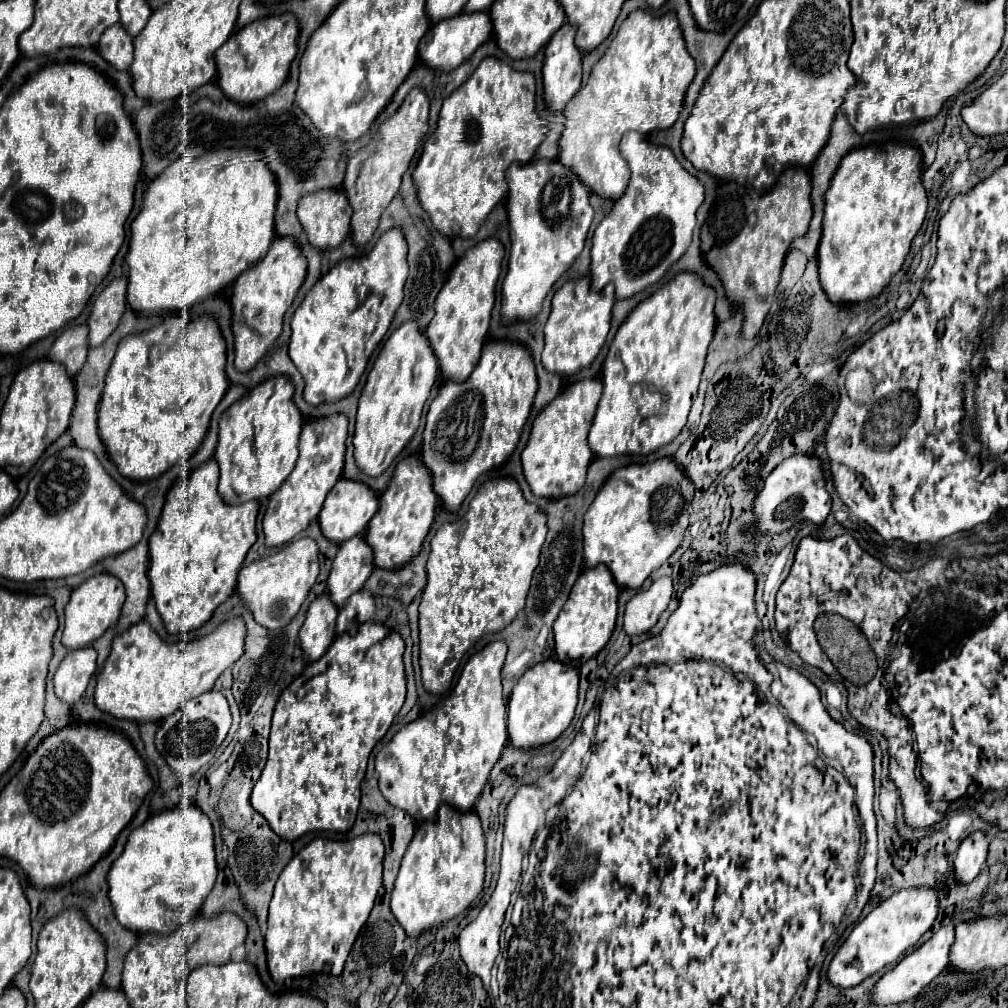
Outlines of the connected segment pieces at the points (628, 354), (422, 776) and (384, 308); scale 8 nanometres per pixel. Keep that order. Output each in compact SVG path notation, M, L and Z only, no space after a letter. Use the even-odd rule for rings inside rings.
M679 273L673 281L641 301L623 321L603 363L603 397L589 431L589 447L597 457L617 455L649 455L659 447L669 445L687 423L697 387L701 381L707 347L715 331L715 291L709 289L697 275Z
M503 641L489 643L475 653L461 671L457 689L435 709L423 713L409 725L405 725L377 755L375 765L379 773L379 789L385 799L413 815L417 821L429 821L437 815L441 803L457 807L457 811L469 811L483 791L489 773L503 749L507 747L507 703L501 695L501 667L505 661L507 647Z
M393 227L379 237L375 247L365 257L361 257L359 261L357 259L339 261L307 293L305 301L295 309L291 317L289 357L293 359L293 363L303 375L305 381L303 397L309 405L339 401L355 389L359 377L367 369L371 353L389 331L393 315L401 305L405 279L407 279L407 243L403 231L399 227Z

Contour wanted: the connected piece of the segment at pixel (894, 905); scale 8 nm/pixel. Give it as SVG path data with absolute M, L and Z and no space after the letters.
M919 887L919 889L901 889L891 895L887 901L877 905L845 939L845 943L835 953L829 963L827 979L839 987L855 987L865 981L869 975L881 971L885 965L895 963L907 949L911 949L925 931L931 929L939 911L937 891Z

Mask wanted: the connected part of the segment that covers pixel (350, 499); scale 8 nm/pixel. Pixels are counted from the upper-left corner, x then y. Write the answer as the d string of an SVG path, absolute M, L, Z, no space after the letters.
M341 477L337 481L337 485L329 491L329 495L323 503L323 509L319 513L321 531L329 541L343 543L355 535L361 535L367 529L371 517L377 513L377 507L379 507L379 499L377 499L373 489L369 489L365 483Z

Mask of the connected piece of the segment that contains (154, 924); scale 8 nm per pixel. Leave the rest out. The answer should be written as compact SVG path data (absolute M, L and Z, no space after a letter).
M185 805L167 809L159 815L149 817L141 827L137 827L123 849L123 853L113 861L107 883L109 883L109 899L113 903L113 911L123 927L129 931L155 933L155 935L169 935L181 923L187 923L195 917L205 897L211 893L217 879L217 863L215 863L215 843L213 843L213 827L209 817L197 805Z

